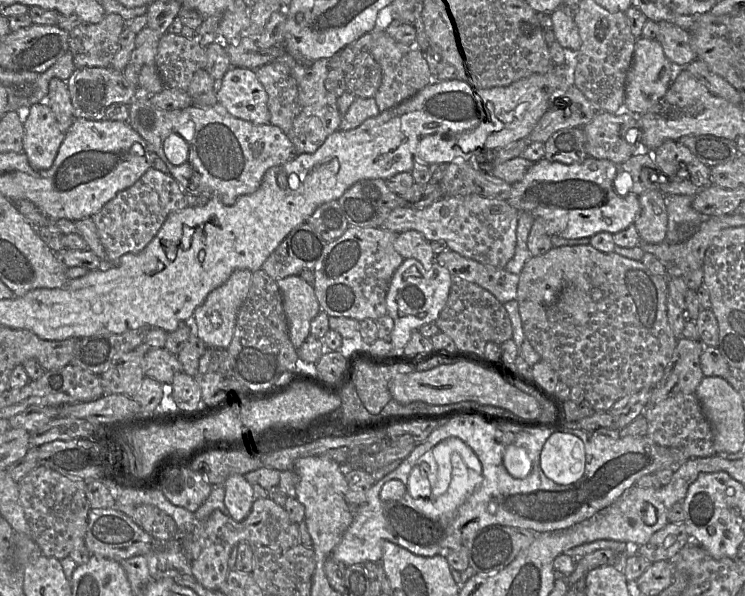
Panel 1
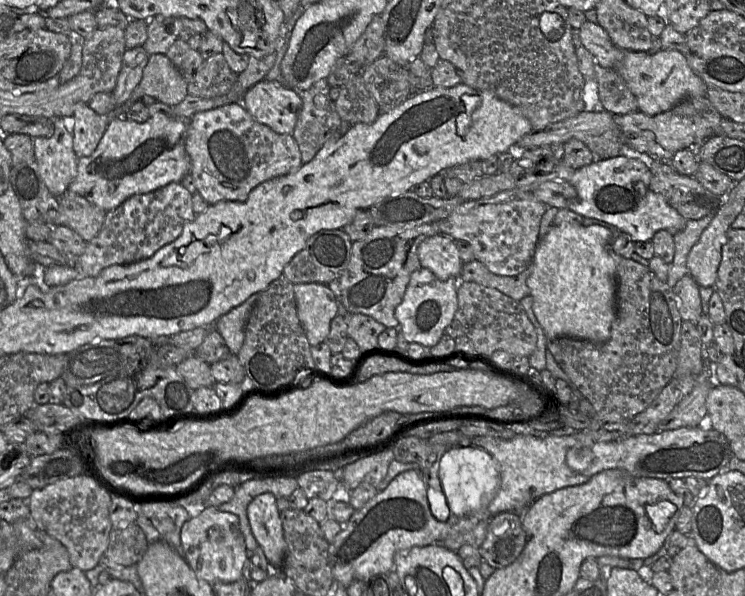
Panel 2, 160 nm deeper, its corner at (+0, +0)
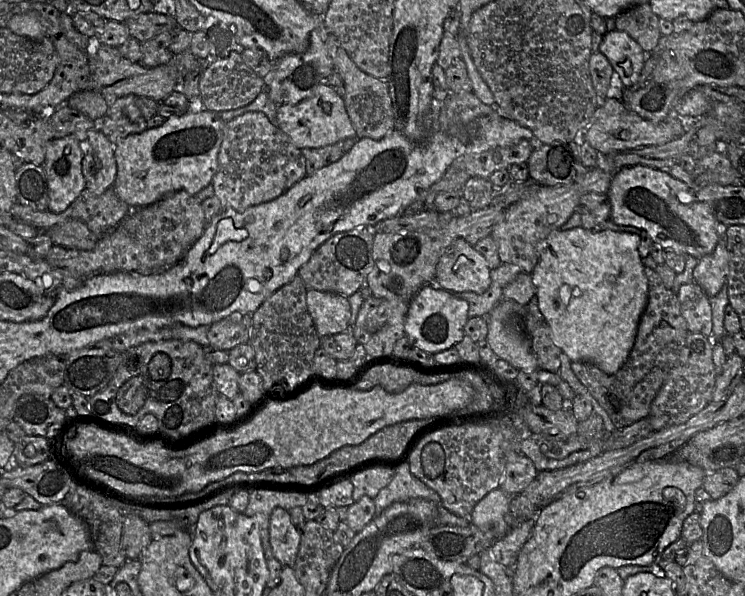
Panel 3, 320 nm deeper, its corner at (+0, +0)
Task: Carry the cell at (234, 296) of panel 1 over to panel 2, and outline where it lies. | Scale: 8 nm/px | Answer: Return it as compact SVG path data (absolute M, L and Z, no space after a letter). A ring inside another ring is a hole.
M259 293L251 295L242 304L221 316L213 325L233 354L238 354L243 345L247 320L258 297Z

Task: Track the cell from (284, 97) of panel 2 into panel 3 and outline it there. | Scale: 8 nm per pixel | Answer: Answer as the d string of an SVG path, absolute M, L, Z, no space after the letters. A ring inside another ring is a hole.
M322 81L315 91L298 104L283 104L277 107L276 125L299 149L320 148L357 137L345 108L344 99L335 88Z

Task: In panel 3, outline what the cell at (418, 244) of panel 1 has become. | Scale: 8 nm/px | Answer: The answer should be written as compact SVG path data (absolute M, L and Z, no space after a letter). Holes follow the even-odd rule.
M456 239L439 258L434 280L440 288L452 293L483 293L491 284L490 271L472 245Z

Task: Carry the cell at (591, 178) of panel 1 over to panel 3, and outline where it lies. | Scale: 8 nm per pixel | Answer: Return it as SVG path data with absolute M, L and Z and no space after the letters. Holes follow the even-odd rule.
M641 164L619 169L614 173L607 196L612 222L643 229L664 250L700 259L724 239L726 227L715 218L710 207L697 200L693 188L667 171Z

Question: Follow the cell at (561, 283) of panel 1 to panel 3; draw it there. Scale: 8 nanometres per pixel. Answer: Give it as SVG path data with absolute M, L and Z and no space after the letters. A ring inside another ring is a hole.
M645 265L644 272L648 281L647 302L639 321L635 343L622 368L609 375L591 363L571 362L574 375L608 413L616 429L649 417L652 403L676 365L689 333L677 294L664 285L654 269Z

